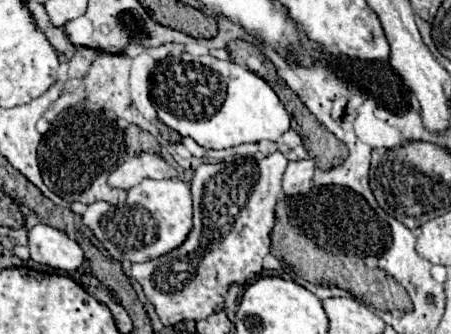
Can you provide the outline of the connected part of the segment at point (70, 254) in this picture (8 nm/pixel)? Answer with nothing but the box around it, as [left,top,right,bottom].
[29,224,85,272]

